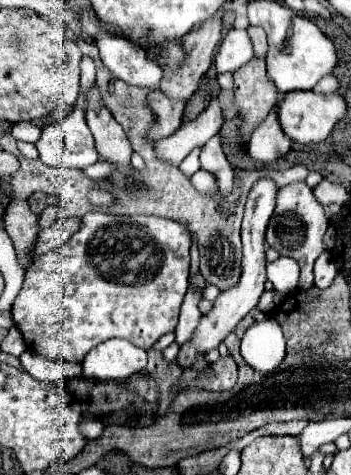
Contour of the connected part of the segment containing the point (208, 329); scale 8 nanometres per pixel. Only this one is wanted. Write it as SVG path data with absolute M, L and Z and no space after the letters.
M261 177L253 183L249 197L247 197L247 205L245 205L245 217L243 217L243 227L241 227L241 237L243 237L243 273L241 273L241 281L227 289L225 293L221 293L217 297L217 301L213 303L213 309L203 315L193 341L189 345L183 345L179 355L177 355L177 365L181 369L185 369L185 365L189 365L197 353L209 353L211 349L215 349L233 329L235 325L257 305L259 295L263 293L263 285L267 281L265 277L265 231L269 225L269 219L273 215L275 209L275 201L277 201L277 183L269 177Z

